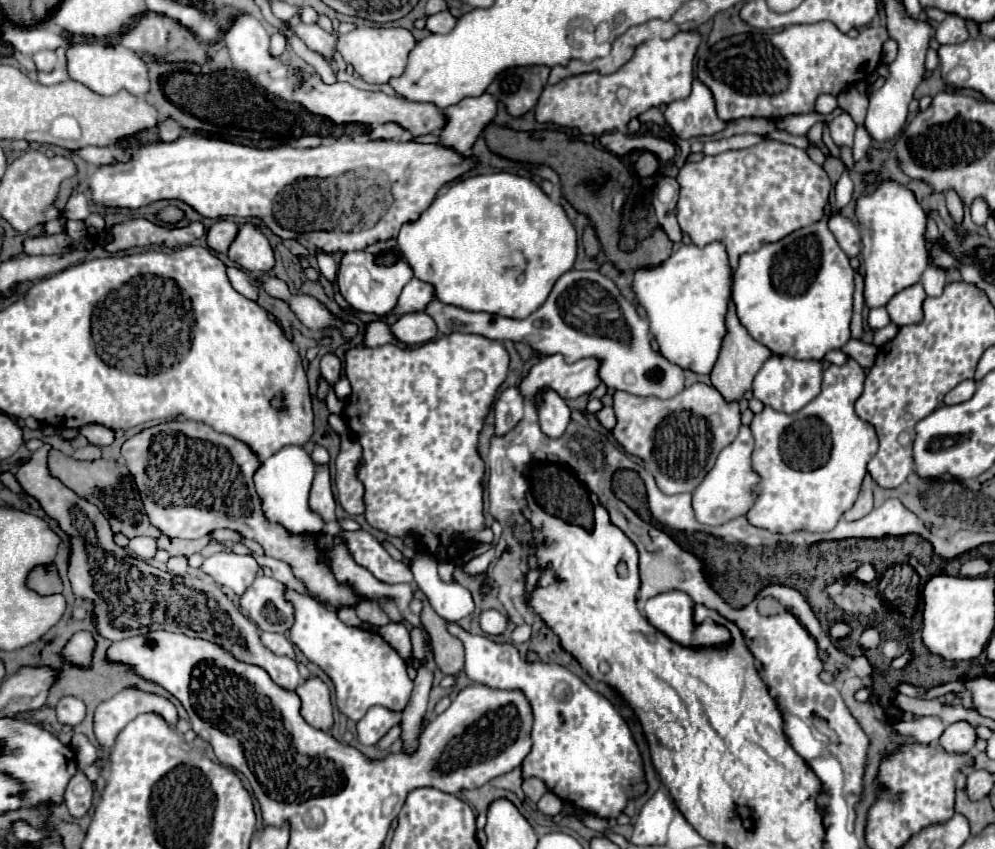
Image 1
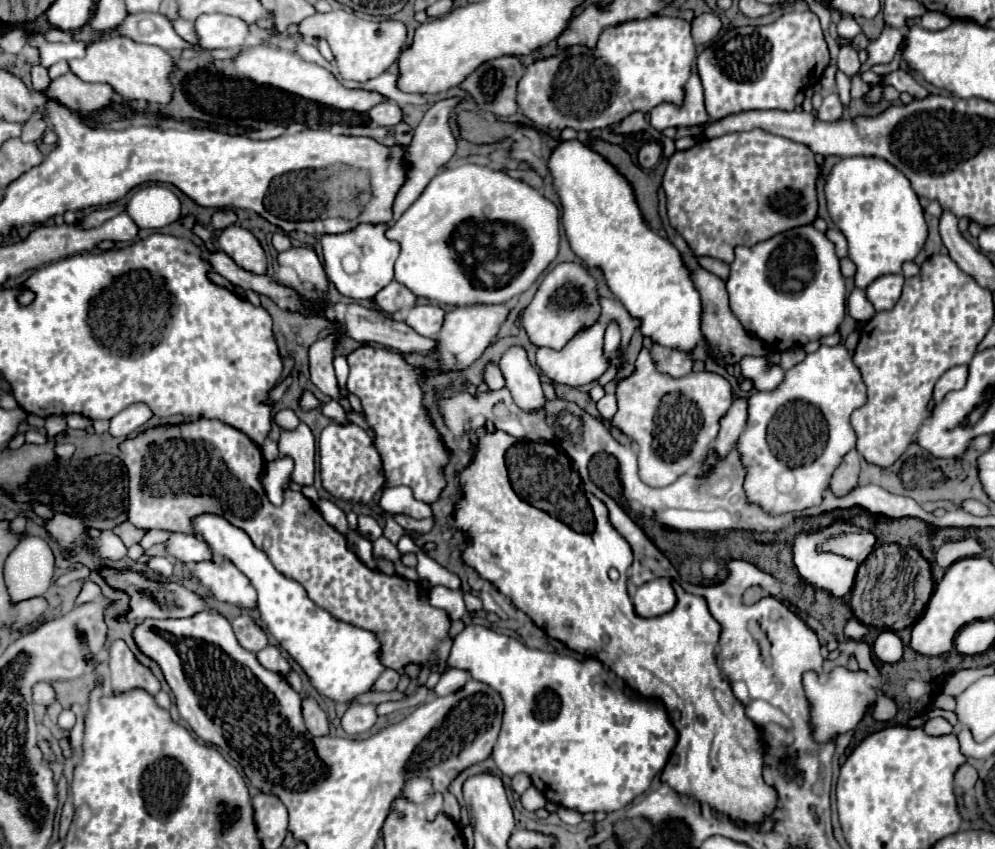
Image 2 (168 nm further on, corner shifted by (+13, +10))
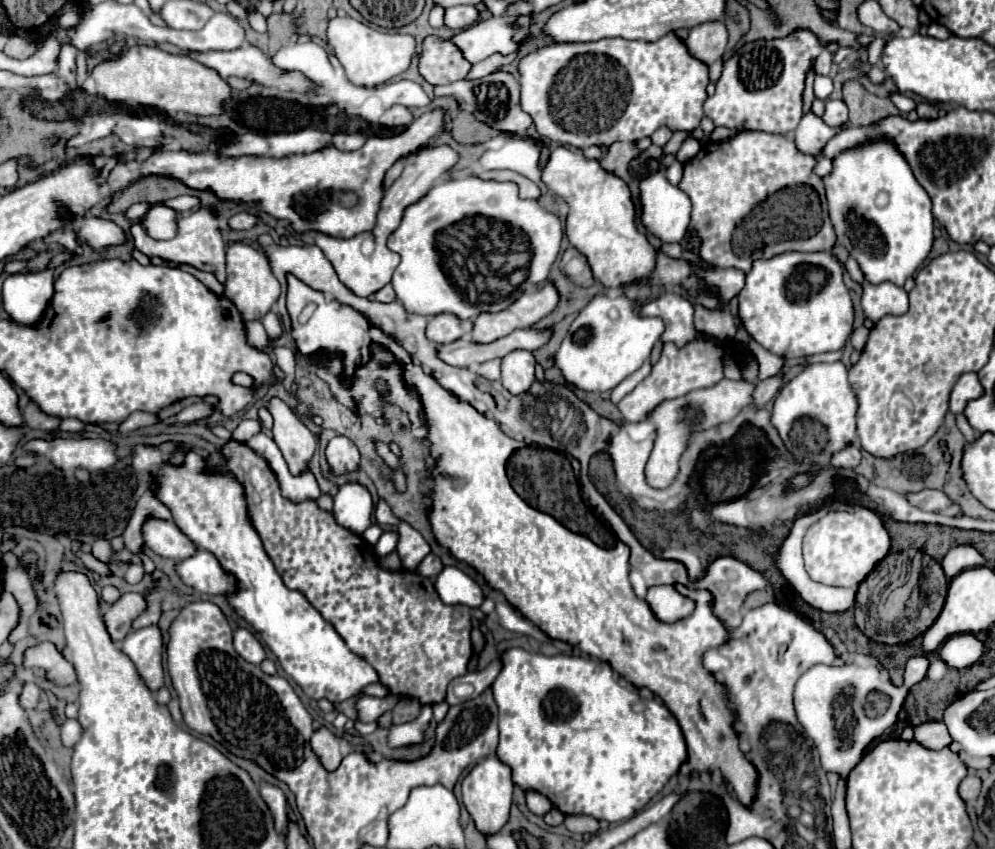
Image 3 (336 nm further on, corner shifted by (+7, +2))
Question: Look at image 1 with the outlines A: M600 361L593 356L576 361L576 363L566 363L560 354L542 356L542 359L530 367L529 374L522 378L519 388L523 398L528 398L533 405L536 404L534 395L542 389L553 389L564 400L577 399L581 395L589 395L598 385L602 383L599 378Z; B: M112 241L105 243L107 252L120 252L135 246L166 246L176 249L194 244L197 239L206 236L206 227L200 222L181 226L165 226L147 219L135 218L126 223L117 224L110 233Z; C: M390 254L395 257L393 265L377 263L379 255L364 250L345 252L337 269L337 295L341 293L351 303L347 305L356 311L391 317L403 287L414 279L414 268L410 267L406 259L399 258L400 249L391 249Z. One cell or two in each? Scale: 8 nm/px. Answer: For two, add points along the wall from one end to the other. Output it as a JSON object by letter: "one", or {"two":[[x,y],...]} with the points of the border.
{"A":"one","B":"one","C":"one"}

